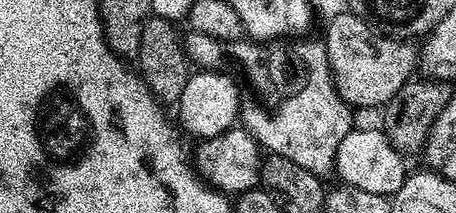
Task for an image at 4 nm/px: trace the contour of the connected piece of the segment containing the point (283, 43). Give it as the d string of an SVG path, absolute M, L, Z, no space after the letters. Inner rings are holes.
M189 30L184 33L183 43L190 61L201 70L233 70L238 68L249 79L257 100L242 99L239 113L240 123L245 131L257 139L266 153L291 158L303 166L303 170L311 170L311 174L325 178L328 172L334 171L337 162L339 142L347 138L347 134L355 127L354 109L349 107L333 81L333 71L327 58L327 50L320 39L282 38L272 42L258 42L252 38L239 40L220 40L207 34Z

